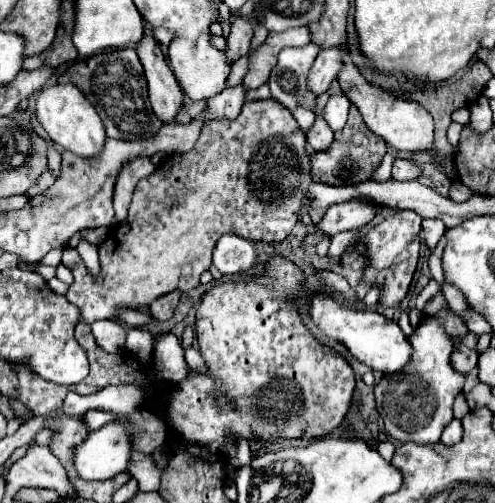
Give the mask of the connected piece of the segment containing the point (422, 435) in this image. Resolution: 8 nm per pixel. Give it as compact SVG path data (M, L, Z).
M425 318L409 336L413 344L413 360L399 374L387 374L375 384L377 410L385 422L385 430L399 442L435 444L441 440L443 428L453 420L453 400L461 392L465 378L451 370L449 356L453 350L451 338L443 332L437 318Z

